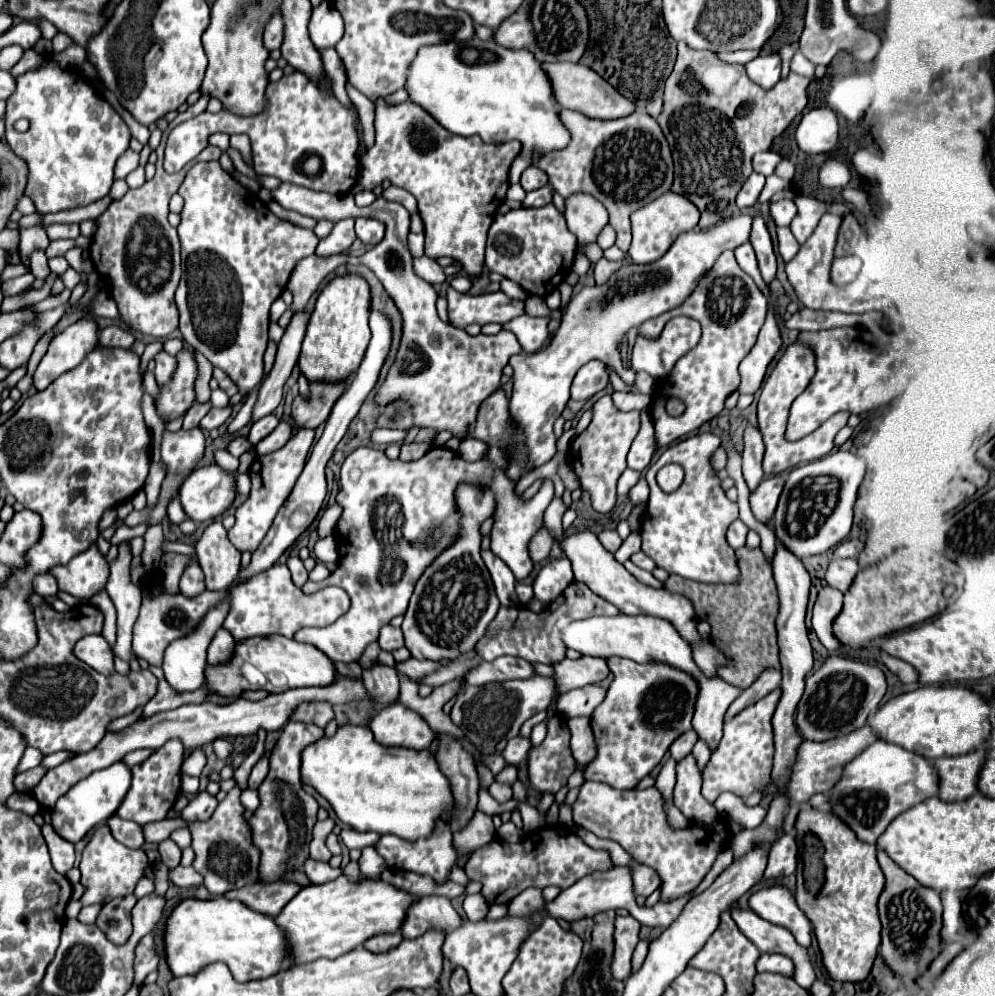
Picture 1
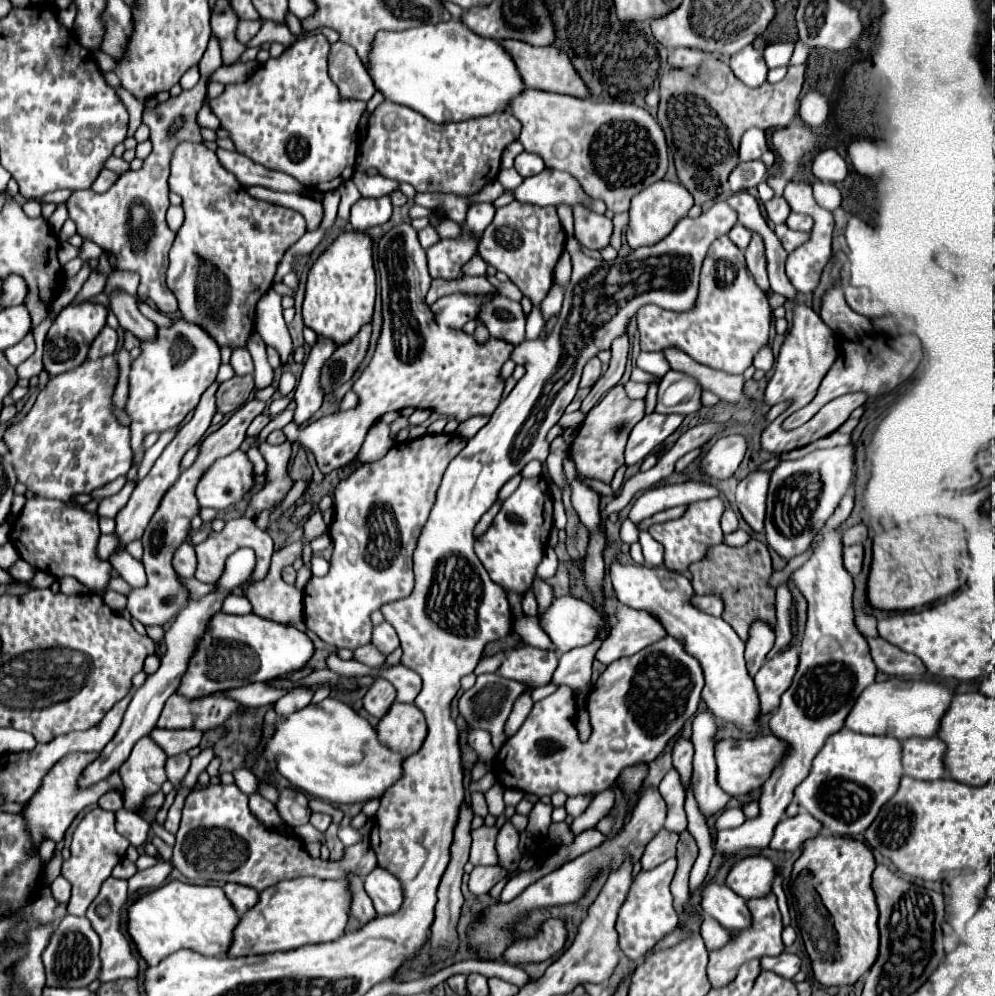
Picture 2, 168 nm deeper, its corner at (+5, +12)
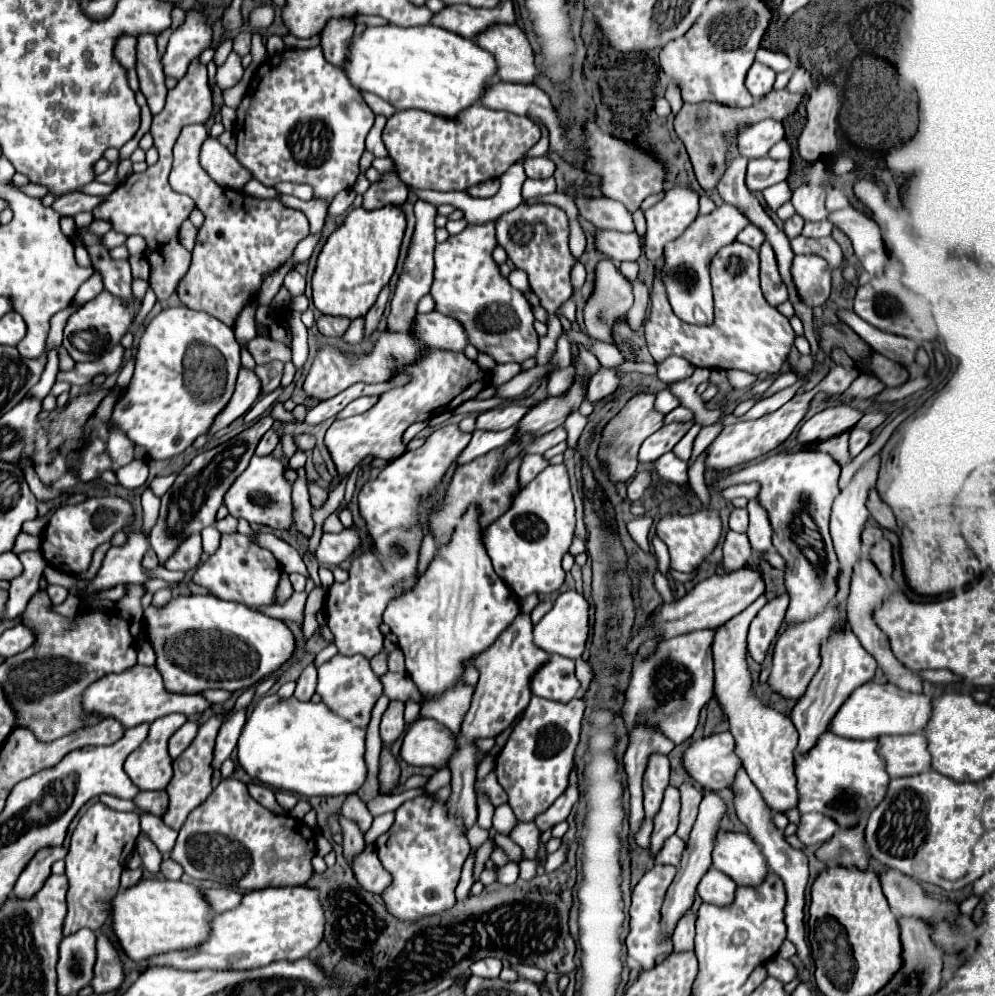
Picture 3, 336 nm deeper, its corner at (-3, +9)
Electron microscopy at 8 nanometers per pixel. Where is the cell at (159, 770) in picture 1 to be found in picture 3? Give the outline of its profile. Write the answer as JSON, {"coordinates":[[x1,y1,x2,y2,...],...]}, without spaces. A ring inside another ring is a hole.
{"coordinates":[[168,714,150,724,148,738,126,758,124,770,140,790,164,790,172,778,168,754,170,736,188,720,184,714]]}

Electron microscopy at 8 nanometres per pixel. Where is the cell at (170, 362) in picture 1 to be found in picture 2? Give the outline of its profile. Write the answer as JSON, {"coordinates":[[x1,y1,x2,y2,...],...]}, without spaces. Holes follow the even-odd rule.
{"coordinates":[[112,293,110,307,112,307,114,315,118,317,120,327,124,331,132,333,138,341,156,341,158,327,138,311,136,297,126,295,126,293]]}

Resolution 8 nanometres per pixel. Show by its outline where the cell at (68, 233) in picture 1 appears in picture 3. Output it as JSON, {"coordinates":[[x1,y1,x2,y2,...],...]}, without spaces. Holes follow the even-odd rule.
{"coordinates":[[70,192,70,194,56,198,52,208,60,216,74,216,78,212,88,212,88,210,98,208,104,202,104,198,106,196,90,196,90,194,84,194,84,192]]}

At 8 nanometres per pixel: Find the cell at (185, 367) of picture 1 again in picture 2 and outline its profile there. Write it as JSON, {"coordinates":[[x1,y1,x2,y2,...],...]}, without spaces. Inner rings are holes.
{"coordinates":[[174,319,170,329,158,329,158,339,154,343,142,343,142,353,132,361,130,371,130,395,128,395,128,413,132,413,142,425,144,431,164,431,168,427,184,421,186,413,194,409,200,401,200,395,214,383,220,367,220,347,216,341,204,333,198,325,186,323,184,319]]}

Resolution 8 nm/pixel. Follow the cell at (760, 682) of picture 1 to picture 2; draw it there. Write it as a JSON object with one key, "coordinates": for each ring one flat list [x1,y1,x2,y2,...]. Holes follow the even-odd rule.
{"coordinates":[[760,621,754,623,750,629,750,639,746,643,746,665,750,677,758,673,772,647,774,647,774,631,766,623]]}

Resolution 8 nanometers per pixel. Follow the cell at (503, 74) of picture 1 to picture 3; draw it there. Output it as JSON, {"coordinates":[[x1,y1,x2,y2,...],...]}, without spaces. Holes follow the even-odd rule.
{"coordinates":[[390,24,366,26,360,36,352,36,348,40,346,54,348,56,344,62,344,72,348,80,354,84,354,88,358,88,360,92,376,94,400,110,418,108,444,118,454,118,460,110,476,104,484,88,488,86,488,82,496,78,496,60,490,52,482,50,472,40,466,40,454,32,448,32,444,28,436,28,430,24,412,26,412,28,400,28]]}

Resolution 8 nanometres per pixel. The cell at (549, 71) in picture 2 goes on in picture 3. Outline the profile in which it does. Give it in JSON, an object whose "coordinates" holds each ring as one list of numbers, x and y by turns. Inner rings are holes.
{"coordinates":[[492,24,492,28,480,32,480,36,476,36,474,42,478,42,486,52,492,52,492,56,496,56,496,64,500,68,500,72,496,72,496,74,500,80,532,82,534,76,538,74,538,68,534,64,534,50,518,24]]}

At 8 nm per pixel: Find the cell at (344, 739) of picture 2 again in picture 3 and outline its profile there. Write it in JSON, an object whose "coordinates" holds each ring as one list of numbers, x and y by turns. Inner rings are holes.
{"coordinates":[[276,694,258,700,238,738,238,764,250,778,300,796,358,792,366,780,366,732,330,712,322,702,298,702]]}

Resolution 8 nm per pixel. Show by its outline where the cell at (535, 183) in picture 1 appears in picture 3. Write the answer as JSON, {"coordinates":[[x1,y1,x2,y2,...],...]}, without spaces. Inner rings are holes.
{"coordinates":[[540,156,540,158,528,158,524,162,524,170,526,176,532,180,540,180,540,178,550,178,554,174,554,162,548,156]]}

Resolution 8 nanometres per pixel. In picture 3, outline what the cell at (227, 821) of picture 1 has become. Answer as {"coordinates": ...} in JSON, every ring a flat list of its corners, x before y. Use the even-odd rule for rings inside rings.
{"coordinates":[[224,778,214,792,208,796,200,808,192,810,186,824,182,826,172,858,184,868,188,876,194,880,210,880,224,886,234,886,238,882,240,890,260,890,268,886,300,886,306,884,306,880,314,874,312,870,312,856,316,854,316,842,314,842,314,830,306,826,304,836,304,824,288,814,272,814,264,806,260,806,250,794,248,786,236,778]]}

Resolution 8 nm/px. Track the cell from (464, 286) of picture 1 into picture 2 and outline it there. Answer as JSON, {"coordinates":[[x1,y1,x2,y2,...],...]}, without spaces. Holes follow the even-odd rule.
{"coordinates":[[474,255,466,265,464,265,464,269,462,269,462,273,464,275,484,275,486,273,486,263,484,263,484,259,480,259,478,255]]}

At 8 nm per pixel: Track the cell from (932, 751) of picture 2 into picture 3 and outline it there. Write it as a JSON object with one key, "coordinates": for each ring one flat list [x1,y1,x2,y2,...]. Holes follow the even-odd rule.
{"coordinates":[[922,734,904,736,880,736,880,756,890,778,914,776,930,768,926,738]]}

